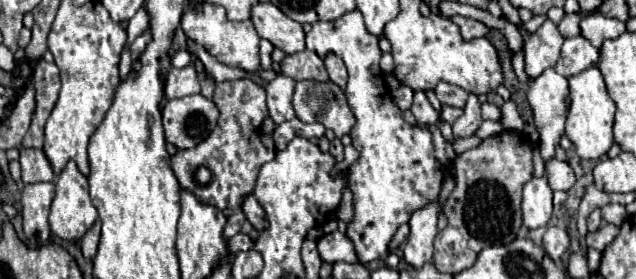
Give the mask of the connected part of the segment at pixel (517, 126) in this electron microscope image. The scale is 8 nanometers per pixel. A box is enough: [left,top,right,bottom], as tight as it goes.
[498,100,524,132]

